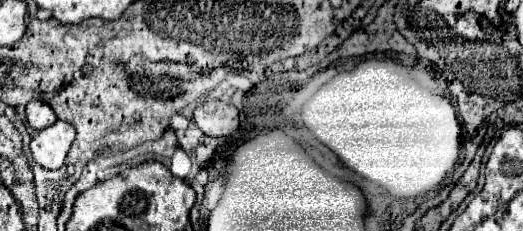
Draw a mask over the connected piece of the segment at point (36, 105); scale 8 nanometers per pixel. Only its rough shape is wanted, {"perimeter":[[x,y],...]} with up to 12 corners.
{"perimeter":[[41,100],[27,104],[27,124],[33,130],[55,124],[53,110]]}

